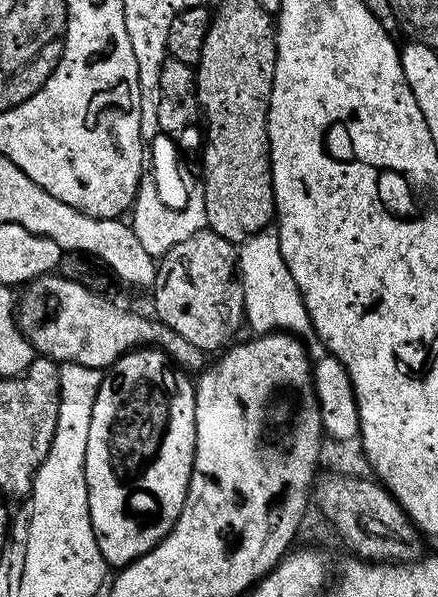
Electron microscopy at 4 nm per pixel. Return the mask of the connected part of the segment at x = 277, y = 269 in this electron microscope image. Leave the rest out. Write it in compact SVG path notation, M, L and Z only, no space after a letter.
M274 232L255 233L238 246L237 277L243 280L243 309L256 334L282 331L298 335L303 328L308 328L307 309L279 253L279 239Z

